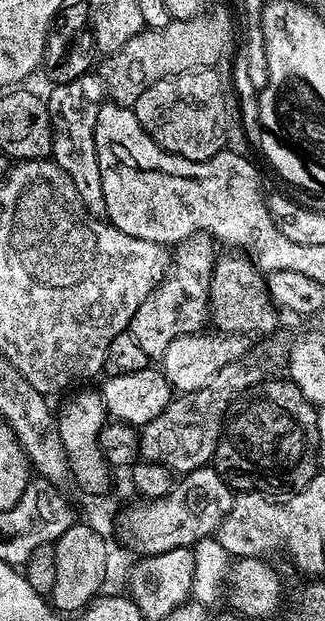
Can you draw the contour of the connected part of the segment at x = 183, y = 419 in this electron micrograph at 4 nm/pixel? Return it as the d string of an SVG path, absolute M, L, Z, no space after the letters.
M248 352L245 353L244 357L226 364L226 368L219 370L202 388L185 394L177 393L168 403L168 407L158 416L154 416L154 420L150 420L140 430L140 458L145 462L162 464L176 476L183 476L192 470L209 465L215 459L216 445L220 439L220 434L224 431L225 421L233 409L234 403L259 382L265 381L269 374L267 356Z

